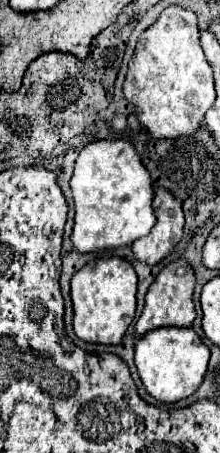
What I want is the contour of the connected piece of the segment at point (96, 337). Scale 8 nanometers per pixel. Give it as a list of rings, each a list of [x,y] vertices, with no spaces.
[[[96,258],[74,274],[70,296],[74,304],[74,332],[80,340],[94,344],[120,344],[136,312],[136,272],[124,258]]]

